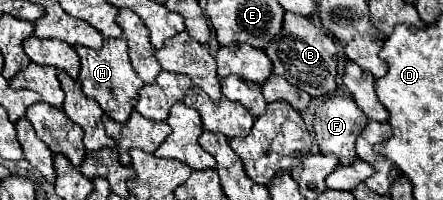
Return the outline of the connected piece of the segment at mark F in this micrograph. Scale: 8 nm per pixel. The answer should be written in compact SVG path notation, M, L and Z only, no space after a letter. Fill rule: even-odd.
M334 96L324 100L316 108L316 118L312 122L320 152L334 154L340 164L354 162L354 142L364 130L366 122L366 114L358 110L350 96Z

